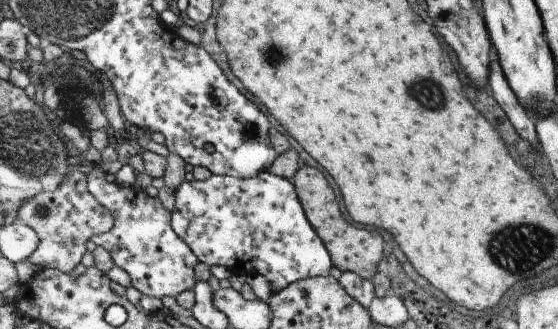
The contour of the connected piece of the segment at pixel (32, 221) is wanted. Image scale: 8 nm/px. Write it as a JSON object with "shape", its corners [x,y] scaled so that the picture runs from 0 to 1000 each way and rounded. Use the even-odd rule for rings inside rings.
{"shape":[[[142,517],[122,520],[102,574],[77,581],[48,608],[30,644],[34,663],[66,711],[66,751],[50,790],[77,815],[102,815],[122,833],[152,760],[152,733],[190,705],[203,684],[199,644],[188,635],[154,571],[154,532]]]}

